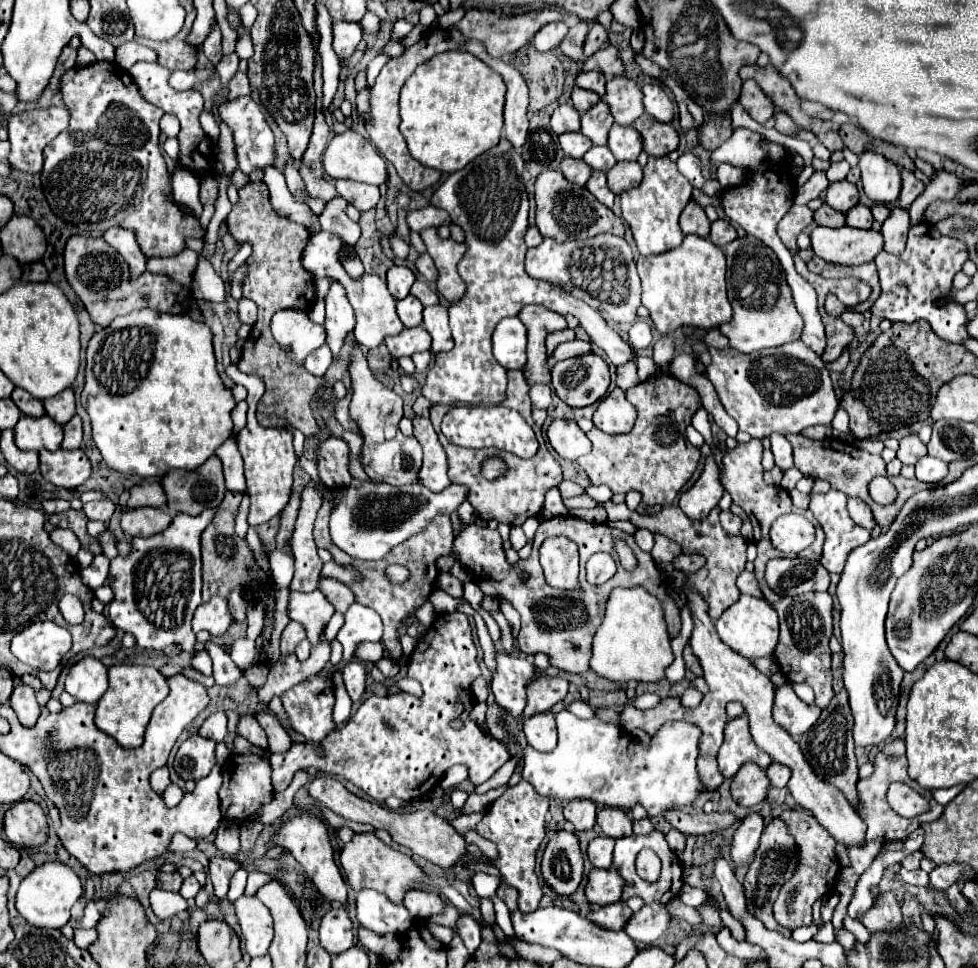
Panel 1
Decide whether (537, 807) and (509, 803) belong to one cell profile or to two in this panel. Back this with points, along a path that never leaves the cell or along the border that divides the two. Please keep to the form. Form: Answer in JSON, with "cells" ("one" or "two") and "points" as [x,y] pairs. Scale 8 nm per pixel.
{"cells":"one","points":[[522,813]]}

